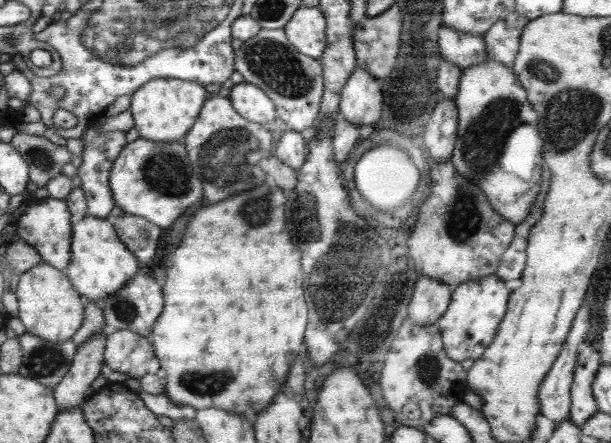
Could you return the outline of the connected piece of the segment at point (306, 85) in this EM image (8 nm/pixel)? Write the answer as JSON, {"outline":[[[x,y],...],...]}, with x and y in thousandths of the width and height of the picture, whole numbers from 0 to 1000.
{"outline":[[[429,63],[385,115],[385,158],[450,235],[452,264],[483,298],[514,289],[522,264],[532,176],[529,149],[480,106],[465,65]]]}

